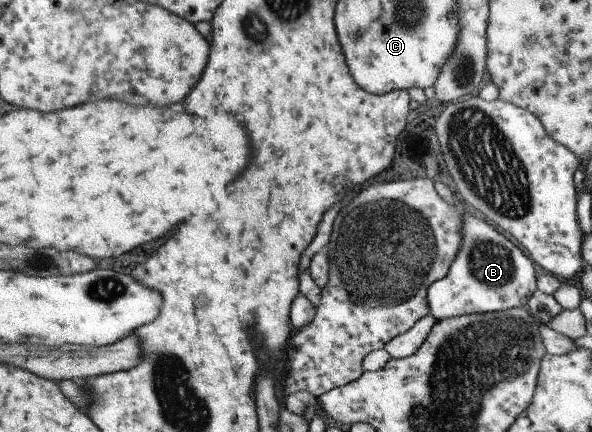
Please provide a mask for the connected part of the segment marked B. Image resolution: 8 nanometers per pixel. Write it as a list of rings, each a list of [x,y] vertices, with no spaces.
[[[465,212],[464,235],[460,251],[447,276],[435,281],[426,294],[430,315],[435,321],[525,307],[538,289],[535,264],[513,239],[503,236],[478,214]]]

